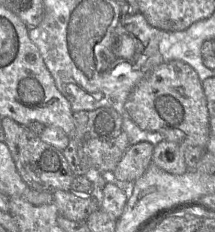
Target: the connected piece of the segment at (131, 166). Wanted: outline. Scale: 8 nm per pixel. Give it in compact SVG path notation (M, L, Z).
M147 141L130 145L113 171L113 175L115 176L117 182L111 183L134 183L143 175L150 163L152 163L153 150L154 146Z

